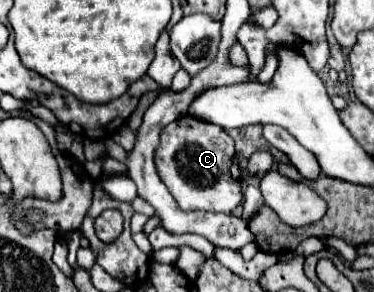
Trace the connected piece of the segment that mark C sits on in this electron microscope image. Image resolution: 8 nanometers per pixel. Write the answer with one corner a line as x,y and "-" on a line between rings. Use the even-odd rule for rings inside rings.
184,115
162,129
160,145
154,153
158,175
182,211
200,209
210,213
232,213
242,203
240,183
230,175
232,159
232,137
222,127
194,119
190,115

